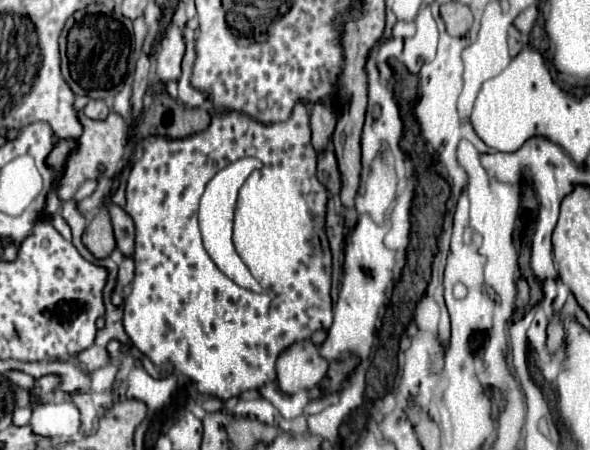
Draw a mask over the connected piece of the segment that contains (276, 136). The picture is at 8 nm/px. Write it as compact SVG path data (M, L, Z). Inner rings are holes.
M295 105L291 117L285 123L273 123L273 125L261 125L259 121L251 119L249 115L231 111L231 113L215 113L211 125L201 131L195 133L187 139L165 139L165 137L149 137L143 141L143 155L135 161L129 181L127 181L127 205L125 211L133 217L137 235L135 235L135 279L131 285L131 293L125 301L125 317L123 317L123 325L127 335L131 337L133 345L151 359L153 365L161 367L161 369L173 369L179 371L183 375L187 375L197 391L201 395L209 395L209 397L217 397L221 401L227 401L231 397L241 395L243 391L251 391L251 389L261 389L265 383L271 383L277 379L275 375L275 361L277 357L289 349L293 343L297 341L305 341L311 337L313 331L317 329L329 329L331 327L331 319L333 319L333 309L331 309L331 251L329 251L329 241L327 241L327 233L325 233L325 203L327 203L327 191L325 187L319 183L317 175L317 151L311 145L311 127L309 127L309 109L307 105ZM241 157L257 157L263 167L255 169L257 173L251 173L251 177L247 177L245 185L239 189L239 201L235 205L235 225L233 225L233 245L237 255L245 261L245 265L249 267L249 271L253 273L253 277L261 283L263 289L275 289L275 293L253 293L249 289L243 289L239 285L235 285L225 273L221 273L217 269L217 265L211 261L211 257L207 255L207 251L203 249L201 243L201 233L197 227L197 201L203 195L203 189L207 185L207 181L223 167L227 167L231 161L237 161Z

